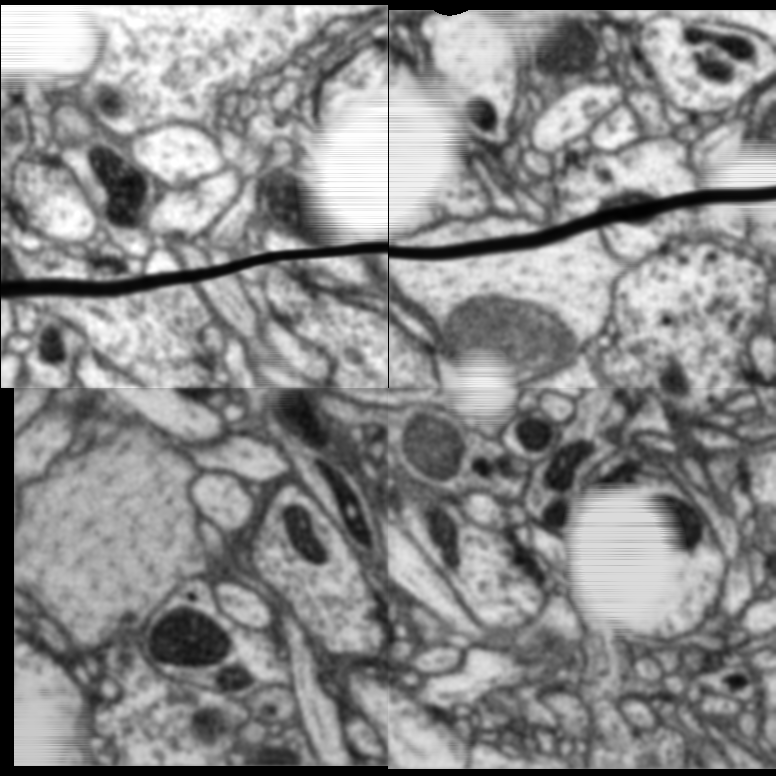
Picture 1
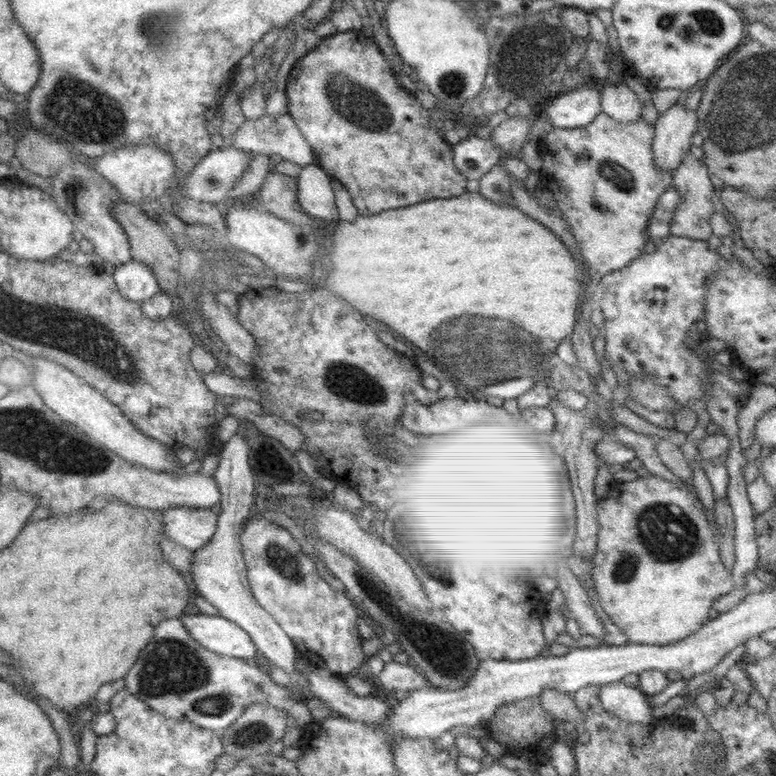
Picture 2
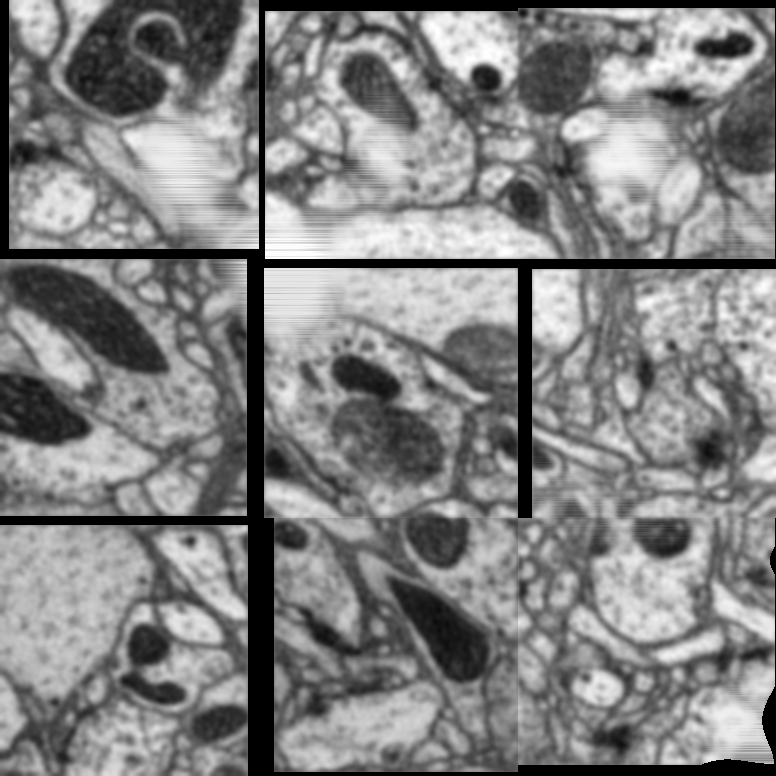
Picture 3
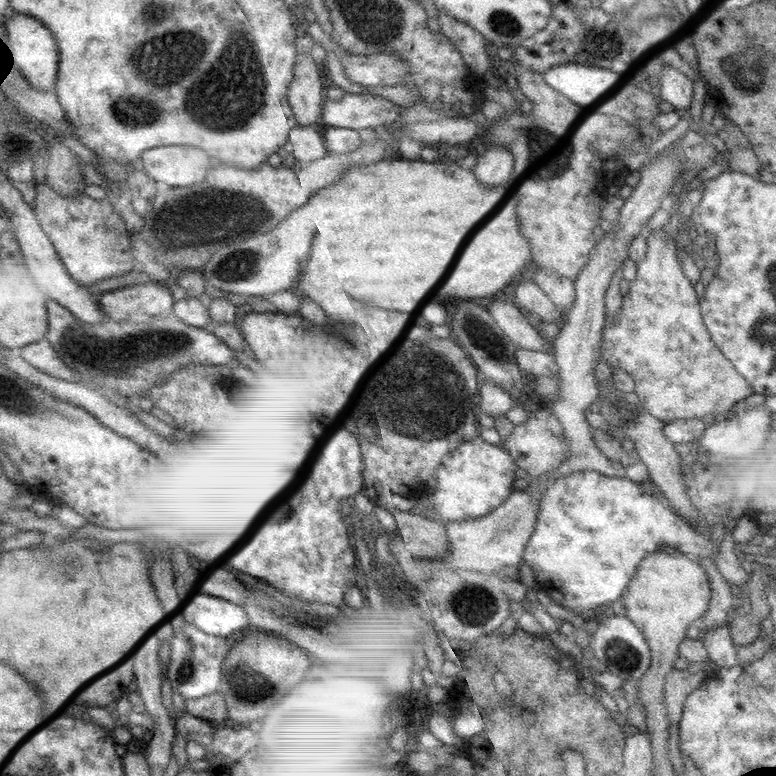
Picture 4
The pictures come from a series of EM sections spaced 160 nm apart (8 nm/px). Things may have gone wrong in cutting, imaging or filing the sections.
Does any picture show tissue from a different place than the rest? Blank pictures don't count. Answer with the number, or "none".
none

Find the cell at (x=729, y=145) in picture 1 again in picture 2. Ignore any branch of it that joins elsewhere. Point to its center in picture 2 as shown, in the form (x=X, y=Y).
(x=670, y=144)

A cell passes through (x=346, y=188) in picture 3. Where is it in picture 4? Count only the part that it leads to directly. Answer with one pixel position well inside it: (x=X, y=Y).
(x=308, y=146)

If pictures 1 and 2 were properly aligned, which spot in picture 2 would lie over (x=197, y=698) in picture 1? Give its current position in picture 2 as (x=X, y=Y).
(x=193, y=731)

